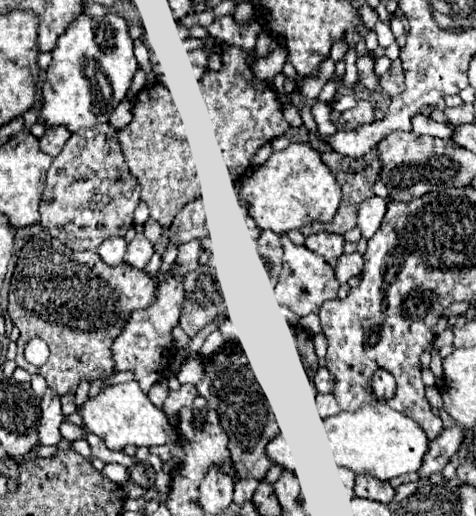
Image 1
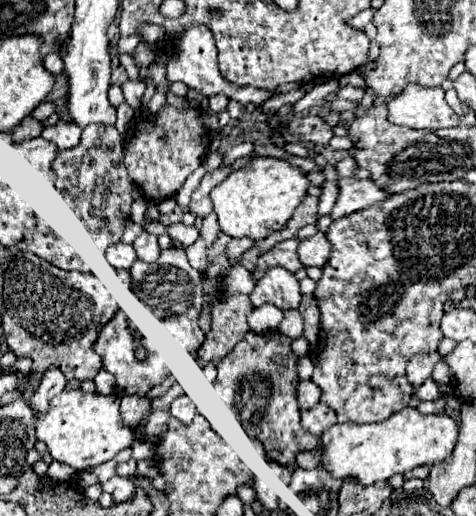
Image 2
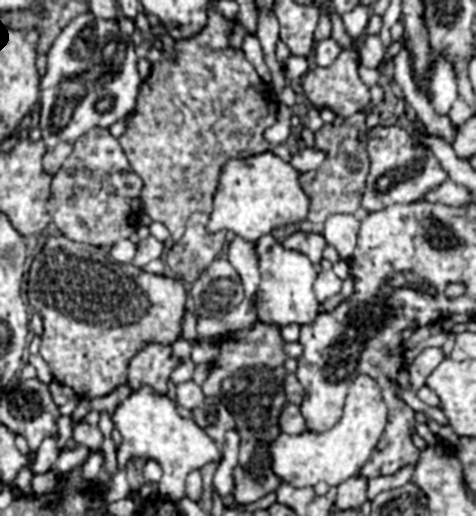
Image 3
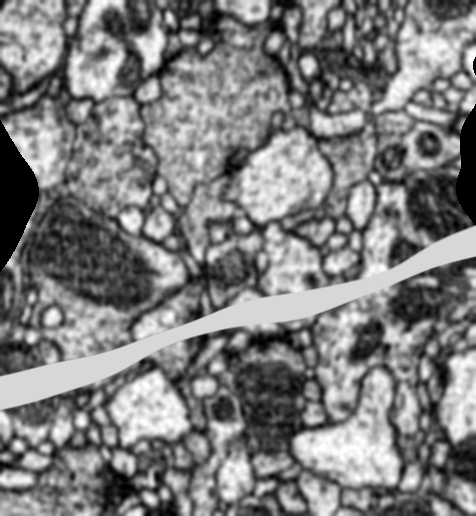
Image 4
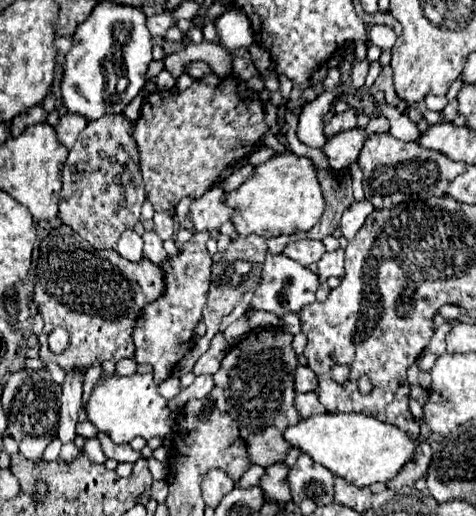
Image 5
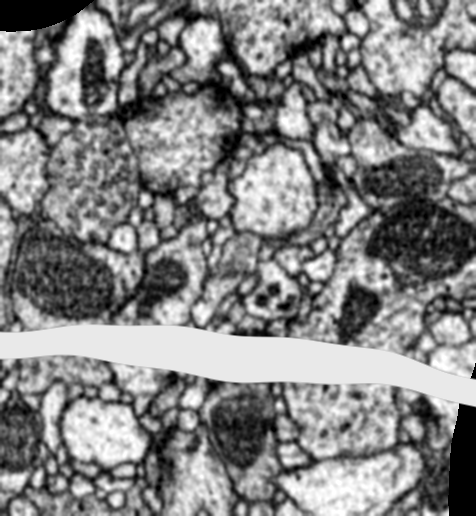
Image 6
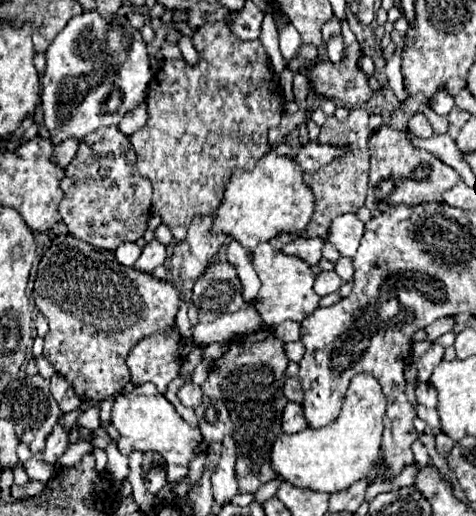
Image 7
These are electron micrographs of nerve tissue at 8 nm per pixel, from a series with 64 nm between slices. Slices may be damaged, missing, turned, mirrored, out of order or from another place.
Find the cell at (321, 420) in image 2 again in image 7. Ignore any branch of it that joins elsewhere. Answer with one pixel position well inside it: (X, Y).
(293, 419)

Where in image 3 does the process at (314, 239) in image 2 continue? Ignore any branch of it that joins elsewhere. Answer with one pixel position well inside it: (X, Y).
(327, 284)

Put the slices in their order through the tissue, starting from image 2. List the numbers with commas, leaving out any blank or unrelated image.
2, 6, 5, 1, 4, 7, 3

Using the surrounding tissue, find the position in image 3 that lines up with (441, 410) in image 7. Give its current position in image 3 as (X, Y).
(441, 406)

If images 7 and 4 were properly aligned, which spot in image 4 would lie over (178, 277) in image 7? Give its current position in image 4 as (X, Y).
(187, 250)

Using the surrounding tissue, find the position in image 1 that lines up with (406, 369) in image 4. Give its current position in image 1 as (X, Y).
(405, 369)

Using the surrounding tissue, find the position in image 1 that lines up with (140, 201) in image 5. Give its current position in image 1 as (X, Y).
(135, 200)

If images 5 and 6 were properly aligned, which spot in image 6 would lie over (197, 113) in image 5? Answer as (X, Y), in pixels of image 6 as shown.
(180, 114)

